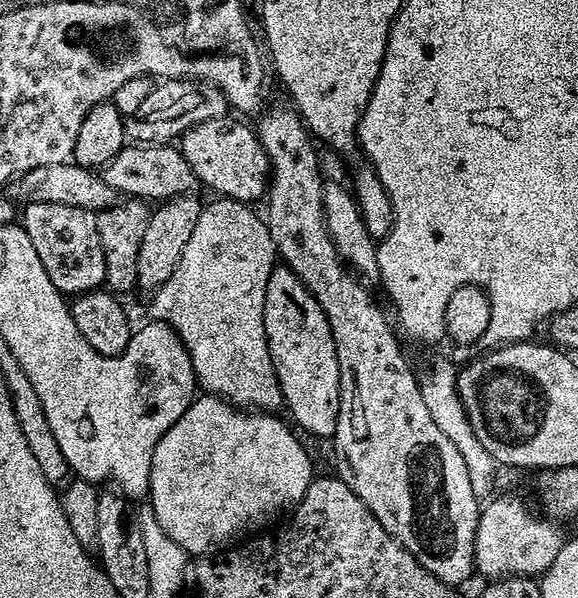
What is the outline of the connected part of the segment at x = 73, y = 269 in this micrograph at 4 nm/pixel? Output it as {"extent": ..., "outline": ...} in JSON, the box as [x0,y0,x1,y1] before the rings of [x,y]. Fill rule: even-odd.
{"extent":[21,202,105,296],"outline":[[[31,202],[21,213],[21,226],[49,273],[50,281],[64,296],[98,290],[105,282],[105,253],[97,232],[96,212],[73,205]]]}

